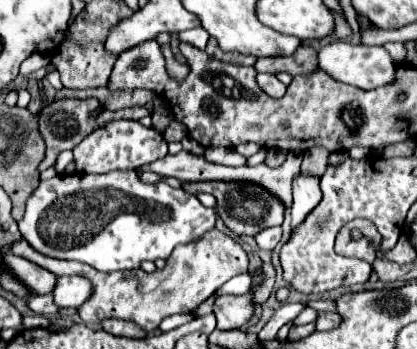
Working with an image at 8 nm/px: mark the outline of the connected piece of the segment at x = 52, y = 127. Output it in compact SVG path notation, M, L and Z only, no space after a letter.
M63 98L63 100L55 100L43 106L41 110L41 120L39 120L39 130L43 134L43 140L47 144L45 150L45 160L39 166L39 172L47 170L55 158L59 156L61 150L73 150L89 132L93 132L95 128L99 128L101 124L109 122L109 120L117 120L117 118L133 118L133 120L141 120L145 116L149 116L149 110L143 106L131 106L131 108L123 108L119 112L111 112L111 110L101 110L97 116L91 116L95 110L99 110L99 102L95 98L85 98L85 100L77 100L77 98Z

